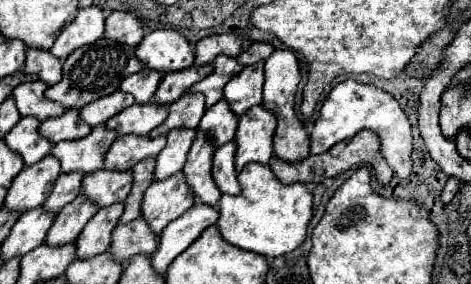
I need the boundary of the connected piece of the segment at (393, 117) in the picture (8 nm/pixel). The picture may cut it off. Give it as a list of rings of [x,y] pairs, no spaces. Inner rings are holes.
[[[347,79],[339,85],[335,85],[333,91],[329,93],[327,101],[323,103],[319,117],[315,121],[315,127],[311,131],[311,153],[313,155],[325,153],[335,143],[353,137],[361,129],[371,129],[371,131],[379,133],[383,157],[387,159],[387,163],[391,165],[393,173],[399,179],[407,179],[411,175],[411,167],[413,167],[413,161],[411,161],[413,137],[411,137],[411,123],[409,123],[405,111],[393,99],[393,95],[389,95],[387,91],[373,87],[373,85],[357,83],[353,79]]]

